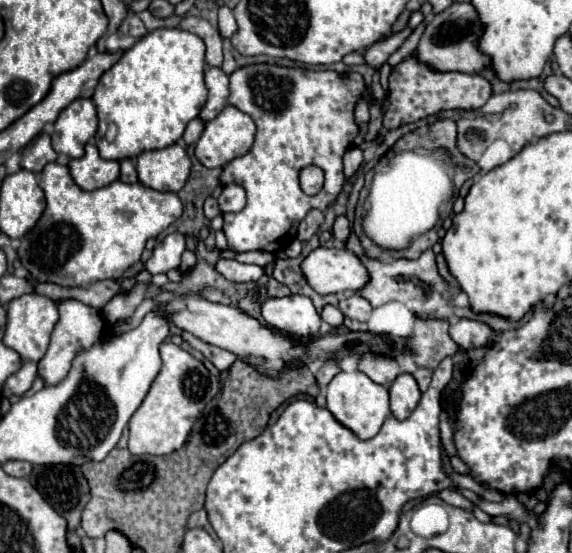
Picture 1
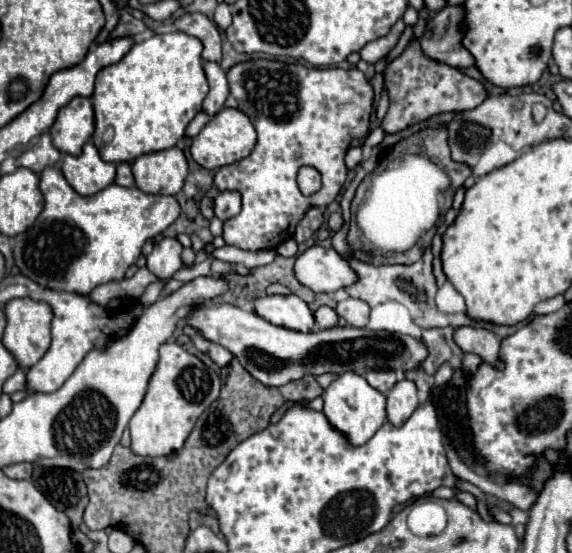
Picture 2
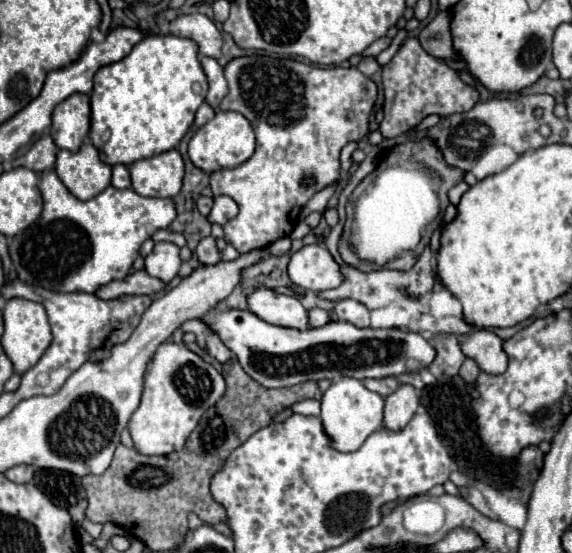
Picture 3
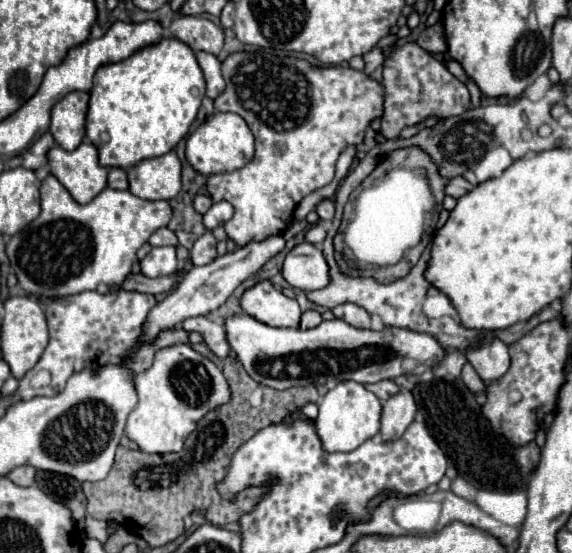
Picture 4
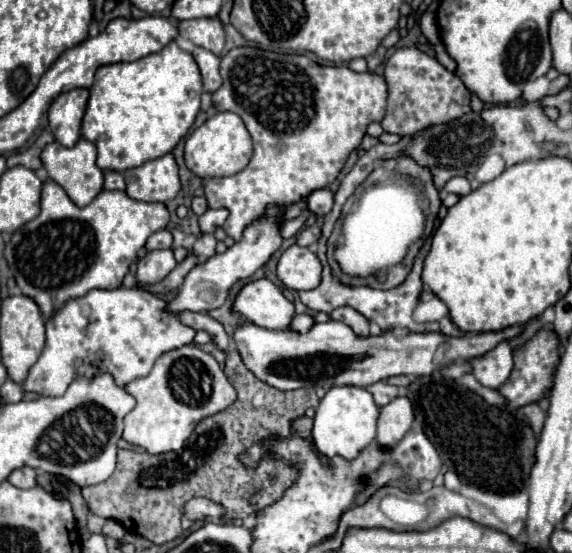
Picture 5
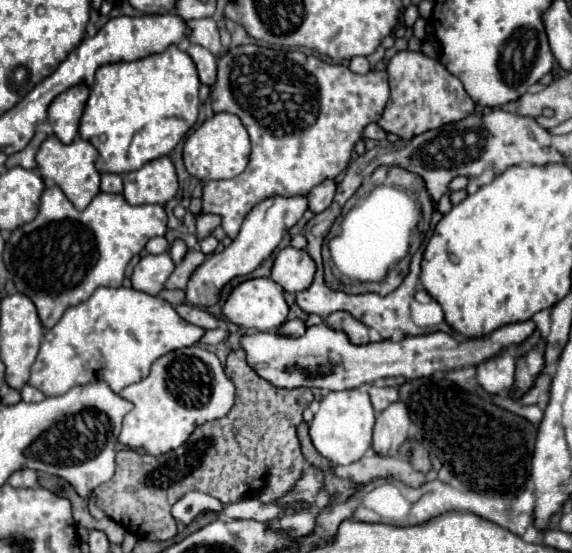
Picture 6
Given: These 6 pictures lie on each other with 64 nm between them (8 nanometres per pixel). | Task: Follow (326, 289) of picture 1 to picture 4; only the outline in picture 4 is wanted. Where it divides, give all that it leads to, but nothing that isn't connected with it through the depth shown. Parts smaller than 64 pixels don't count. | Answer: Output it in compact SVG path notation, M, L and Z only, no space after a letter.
M304 242L286 254L282 276L292 288L318 290L328 284L328 264L318 248Z

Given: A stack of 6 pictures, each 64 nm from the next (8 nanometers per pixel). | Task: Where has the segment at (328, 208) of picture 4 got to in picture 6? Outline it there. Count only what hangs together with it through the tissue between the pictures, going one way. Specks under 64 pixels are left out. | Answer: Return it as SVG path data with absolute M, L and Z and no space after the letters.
M324 180L324 184L318 184L316 188L312 188L312 192L308 192L310 210L314 214L326 210L332 204L334 192L336 192L336 182L334 180Z

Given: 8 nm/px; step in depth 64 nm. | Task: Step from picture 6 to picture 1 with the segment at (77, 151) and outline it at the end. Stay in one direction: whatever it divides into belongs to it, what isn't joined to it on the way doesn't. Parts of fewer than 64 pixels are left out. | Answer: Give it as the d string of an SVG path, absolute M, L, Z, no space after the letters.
M92 142L86 144L82 158L68 160L68 170L76 186L80 186L86 192L112 184L114 180L118 180L118 174L120 174L118 162L102 160L98 154L98 148Z

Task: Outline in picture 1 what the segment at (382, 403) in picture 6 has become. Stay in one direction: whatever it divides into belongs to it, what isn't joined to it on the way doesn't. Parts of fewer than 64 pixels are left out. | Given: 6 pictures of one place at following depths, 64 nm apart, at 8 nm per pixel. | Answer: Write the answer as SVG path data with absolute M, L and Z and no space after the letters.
M362 354L358 370L364 372L372 382L388 388L398 376L398 362L392 358L378 358L374 354Z

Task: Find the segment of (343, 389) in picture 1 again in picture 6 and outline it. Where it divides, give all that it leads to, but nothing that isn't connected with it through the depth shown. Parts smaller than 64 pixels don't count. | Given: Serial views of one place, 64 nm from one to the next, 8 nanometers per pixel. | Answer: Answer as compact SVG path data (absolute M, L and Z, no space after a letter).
M342 390L342 392L328 392L320 400L320 410L316 412L314 420L310 422L310 438L314 448L332 464L352 464L360 460L372 444L372 428L374 428L376 414L372 410L370 398L362 390Z

